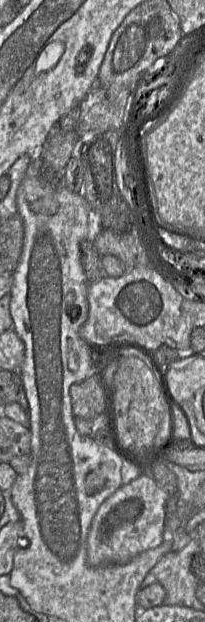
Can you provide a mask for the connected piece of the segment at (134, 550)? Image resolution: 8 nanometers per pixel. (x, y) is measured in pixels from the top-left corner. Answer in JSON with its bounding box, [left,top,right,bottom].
[87,475,168,566]

